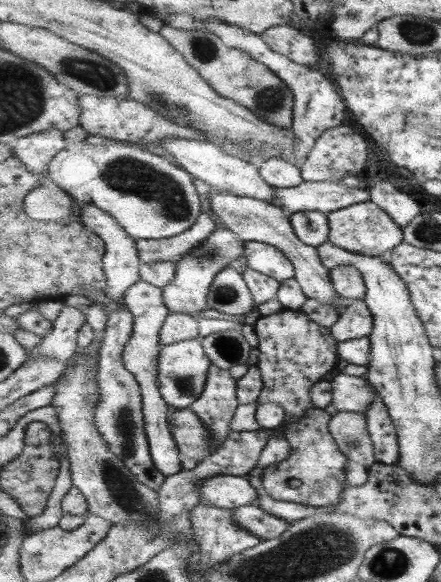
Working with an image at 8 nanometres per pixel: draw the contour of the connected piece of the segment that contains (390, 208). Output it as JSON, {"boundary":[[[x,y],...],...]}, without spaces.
{"boundary":[[[386,180],[370,182],[368,189],[372,194],[370,201],[381,206],[403,231],[405,226],[408,226],[422,212],[420,210],[422,206],[412,196],[400,192],[394,184]]]}

